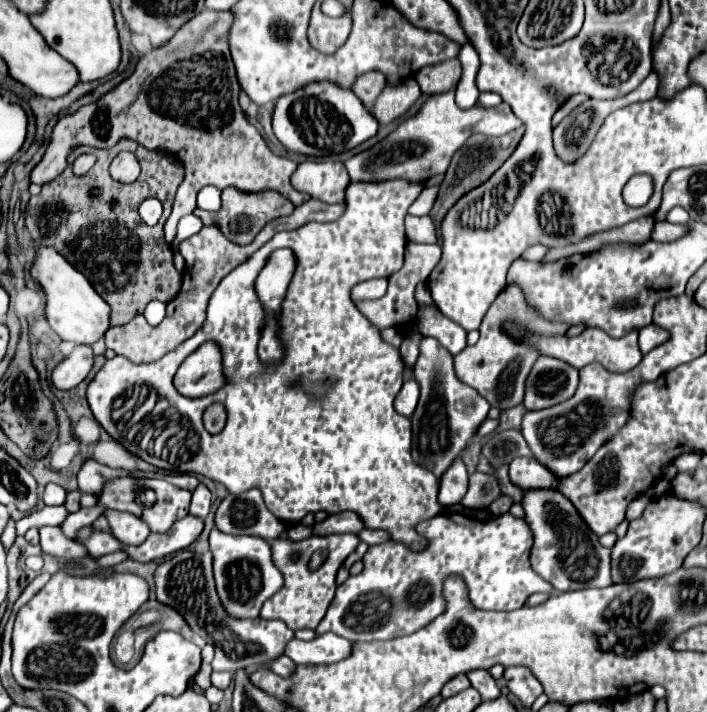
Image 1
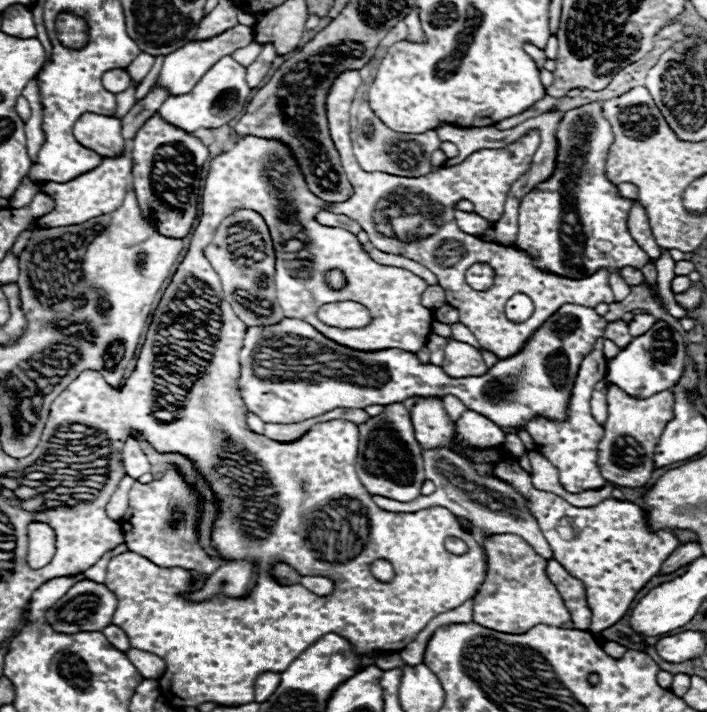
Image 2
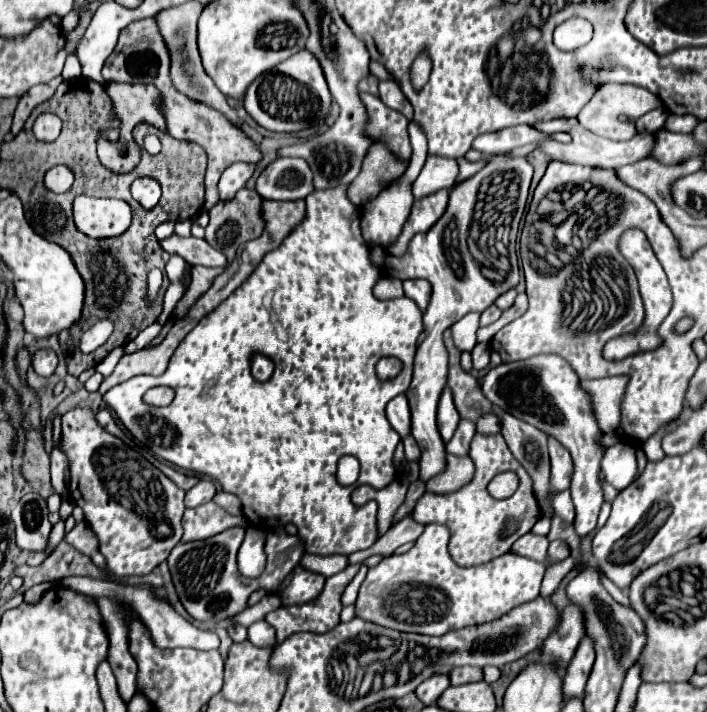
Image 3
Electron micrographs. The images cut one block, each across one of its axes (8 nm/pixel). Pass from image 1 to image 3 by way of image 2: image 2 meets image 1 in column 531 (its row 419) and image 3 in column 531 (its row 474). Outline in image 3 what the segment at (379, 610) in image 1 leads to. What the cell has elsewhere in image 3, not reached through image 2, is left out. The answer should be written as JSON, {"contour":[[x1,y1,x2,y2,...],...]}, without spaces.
{"contour":[[426,524,422,536,406,554,386,556,378,566,370,568,356,600,358,616,398,632,428,636,442,636,450,630,486,624,520,604,536,600,546,568,570,556,566,540,554,540,550,542,546,562,508,552,486,564,462,568,450,558,448,538,450,532,444,524]]}

